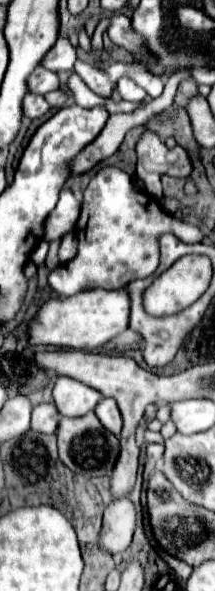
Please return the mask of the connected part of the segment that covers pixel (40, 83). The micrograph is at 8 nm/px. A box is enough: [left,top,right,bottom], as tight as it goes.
[29,67,61,95]

